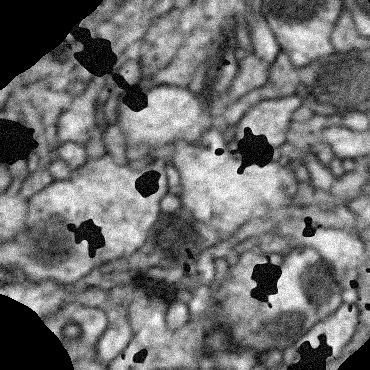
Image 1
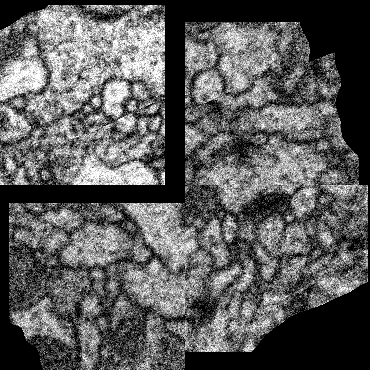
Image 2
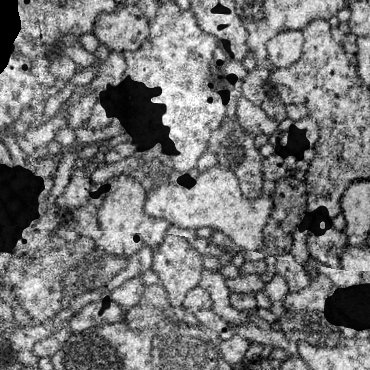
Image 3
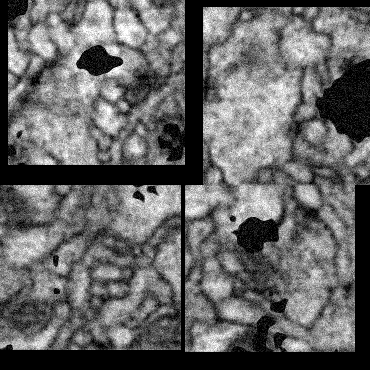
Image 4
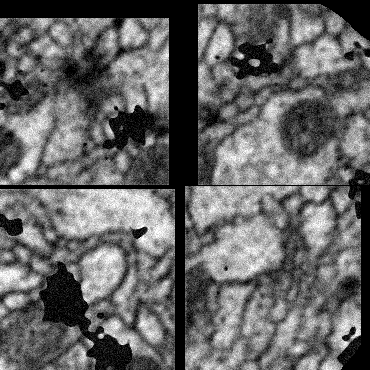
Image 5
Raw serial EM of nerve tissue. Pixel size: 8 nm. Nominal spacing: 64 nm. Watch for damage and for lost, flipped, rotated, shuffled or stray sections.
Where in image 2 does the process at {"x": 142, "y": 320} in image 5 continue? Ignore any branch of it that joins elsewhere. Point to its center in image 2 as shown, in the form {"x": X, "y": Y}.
{"x": 89, "y": 339}

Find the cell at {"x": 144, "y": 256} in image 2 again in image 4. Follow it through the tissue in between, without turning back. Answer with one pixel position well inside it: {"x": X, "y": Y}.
{"x": 196, "y": 231}

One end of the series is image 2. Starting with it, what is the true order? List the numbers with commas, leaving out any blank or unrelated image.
2, 3, 4, 1, 5

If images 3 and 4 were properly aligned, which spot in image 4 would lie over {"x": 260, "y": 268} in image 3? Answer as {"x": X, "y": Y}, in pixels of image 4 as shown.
{"x": 99, "y": 255}

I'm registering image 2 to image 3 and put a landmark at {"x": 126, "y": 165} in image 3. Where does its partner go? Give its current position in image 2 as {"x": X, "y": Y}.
{"x": 215, "y": 229}

